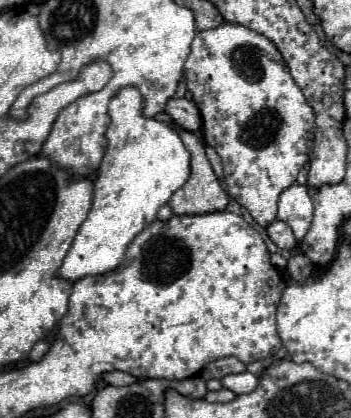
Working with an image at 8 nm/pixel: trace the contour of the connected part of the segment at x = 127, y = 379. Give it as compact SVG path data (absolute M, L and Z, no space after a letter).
M109 372L103 376L103 380L111 386L131 386L131 384L139 382L139 378L135 378L133 374L127 374L127 372Z

